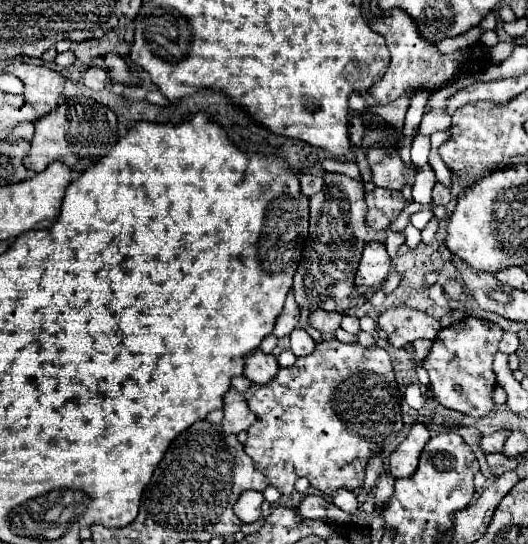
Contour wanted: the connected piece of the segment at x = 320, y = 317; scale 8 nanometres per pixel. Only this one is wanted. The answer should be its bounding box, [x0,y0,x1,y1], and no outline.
[310,309,342,333]

